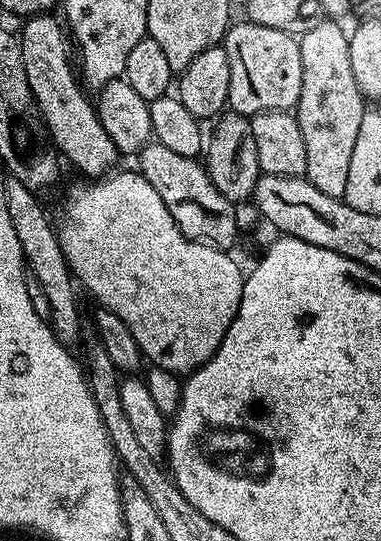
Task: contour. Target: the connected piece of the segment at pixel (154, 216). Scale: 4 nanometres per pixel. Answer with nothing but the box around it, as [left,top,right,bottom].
[57,170,245,377]

